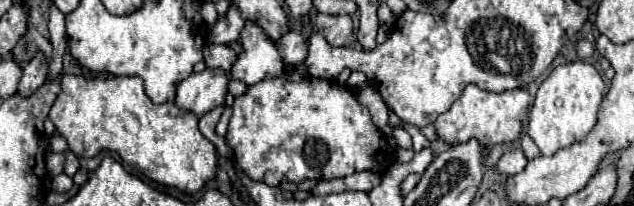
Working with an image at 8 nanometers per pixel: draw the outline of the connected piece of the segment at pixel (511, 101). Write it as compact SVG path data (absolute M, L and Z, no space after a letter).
M469 84L459 96L459 100L435 120L435 130L437 130L437 136L451 146L469 142L471 138L475 138L483 148L489 148L495 144L517 142L519 134L525 128L529 104L531 104L531 98L527 90L523 88L495 94L495 92L481 90L475 84Z

